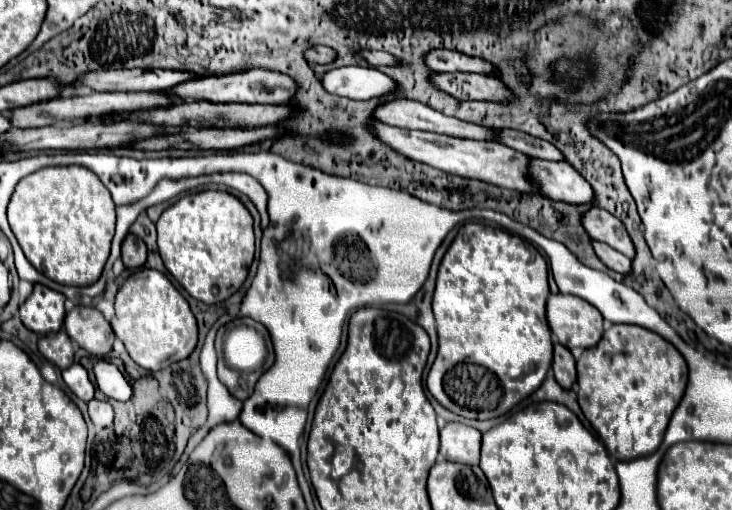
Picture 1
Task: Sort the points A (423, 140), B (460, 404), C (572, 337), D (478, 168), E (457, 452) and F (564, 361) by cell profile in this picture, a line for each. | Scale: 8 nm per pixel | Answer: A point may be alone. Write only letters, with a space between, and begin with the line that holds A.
A D
B
C
E
F

